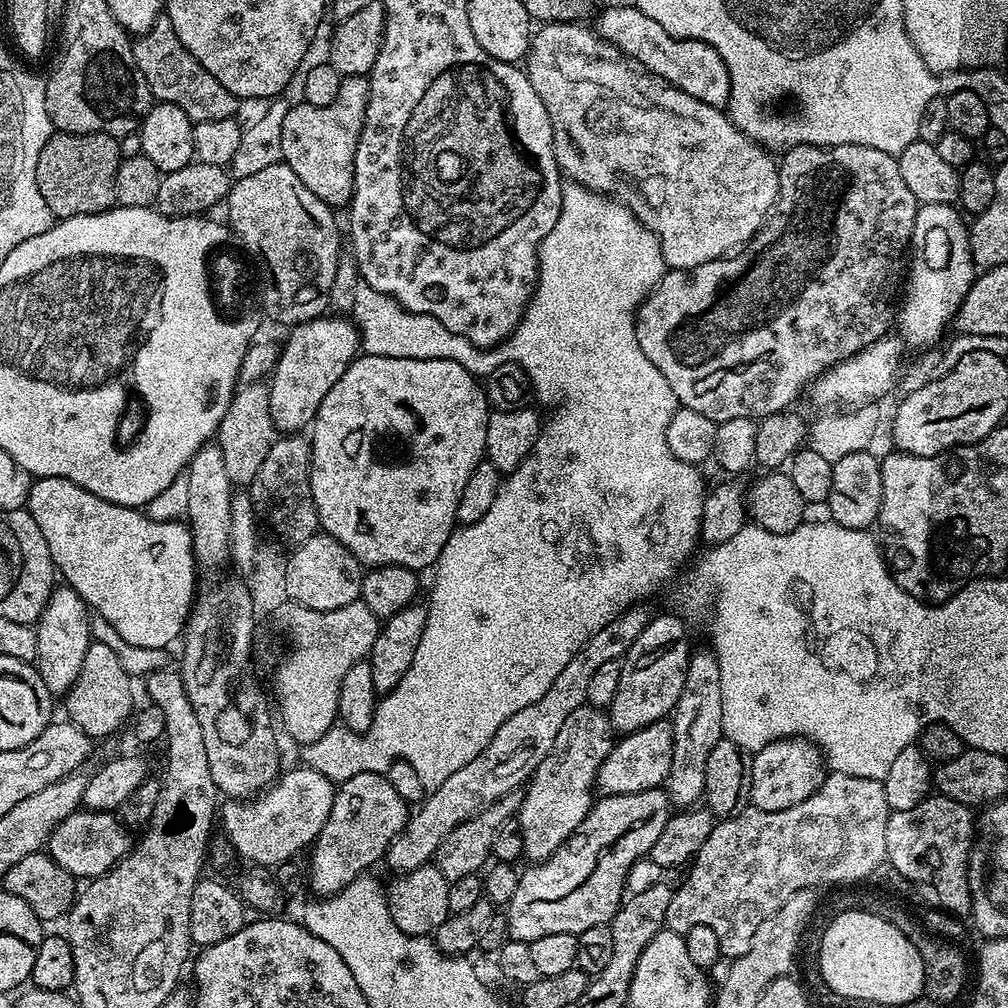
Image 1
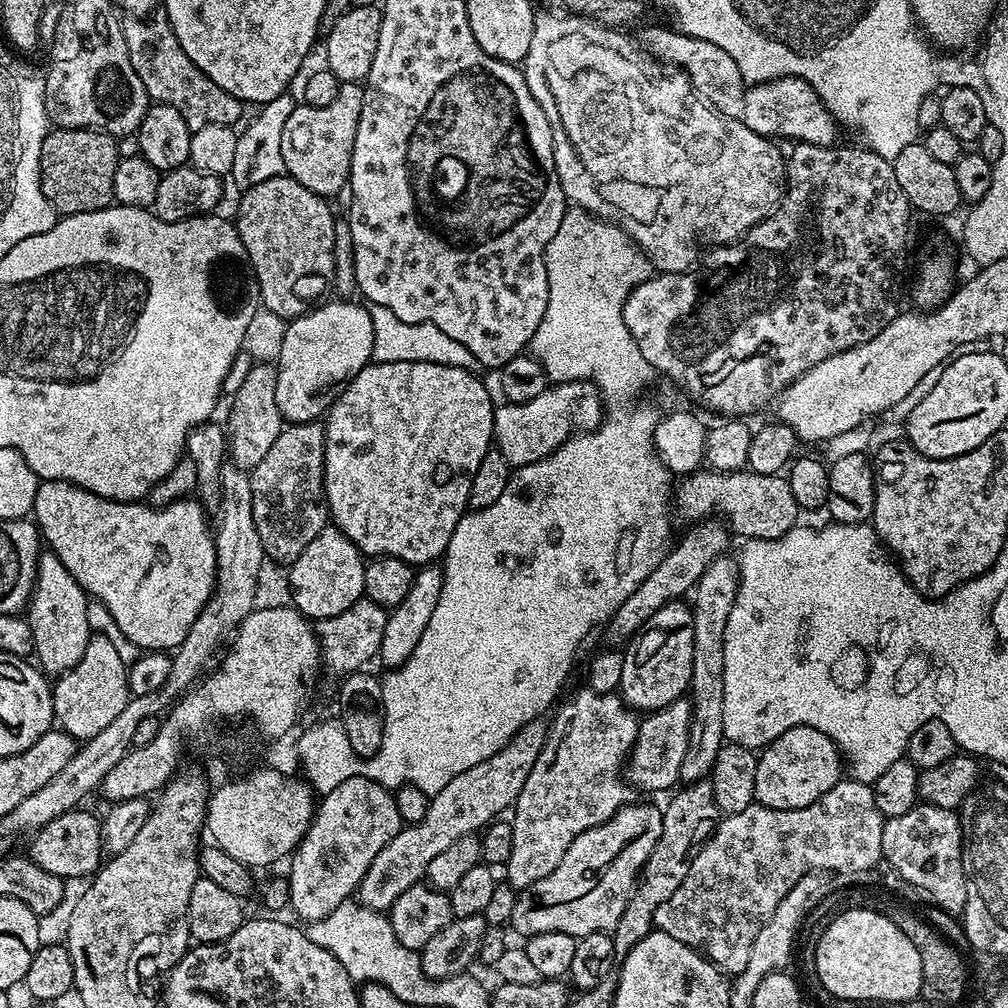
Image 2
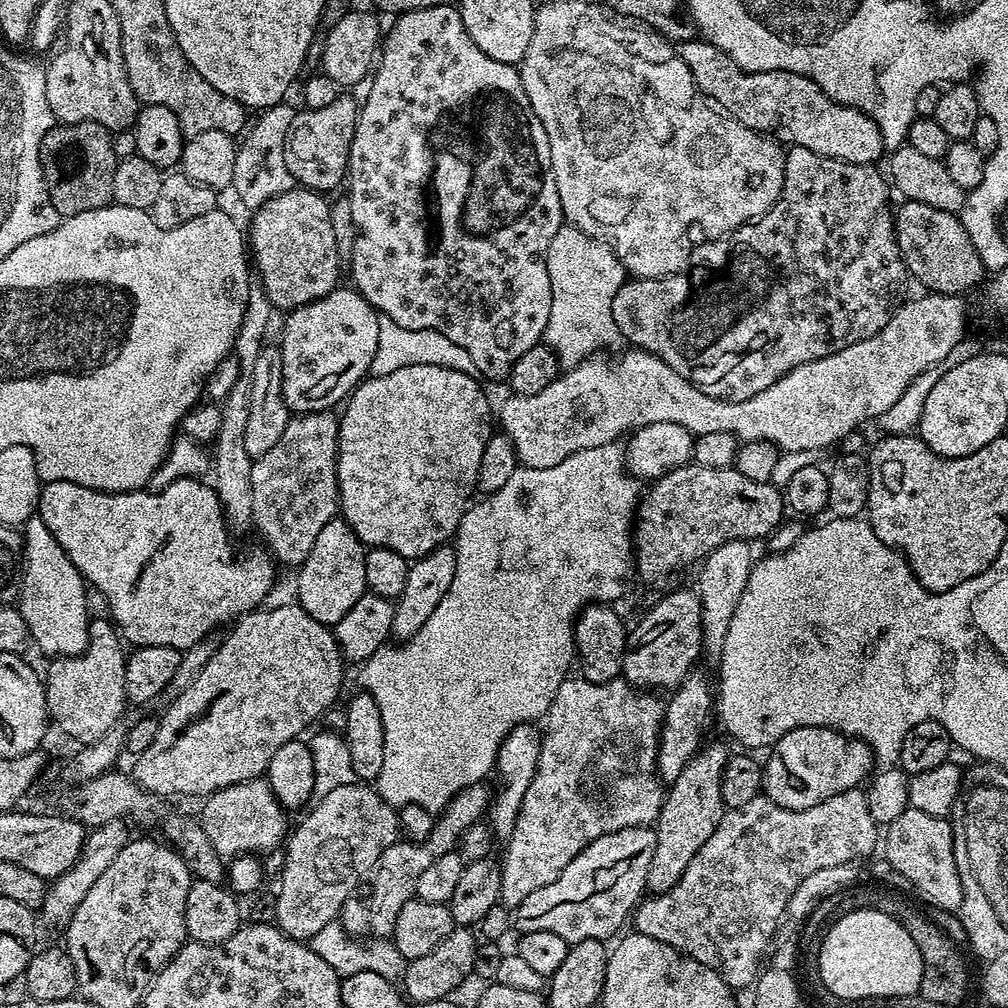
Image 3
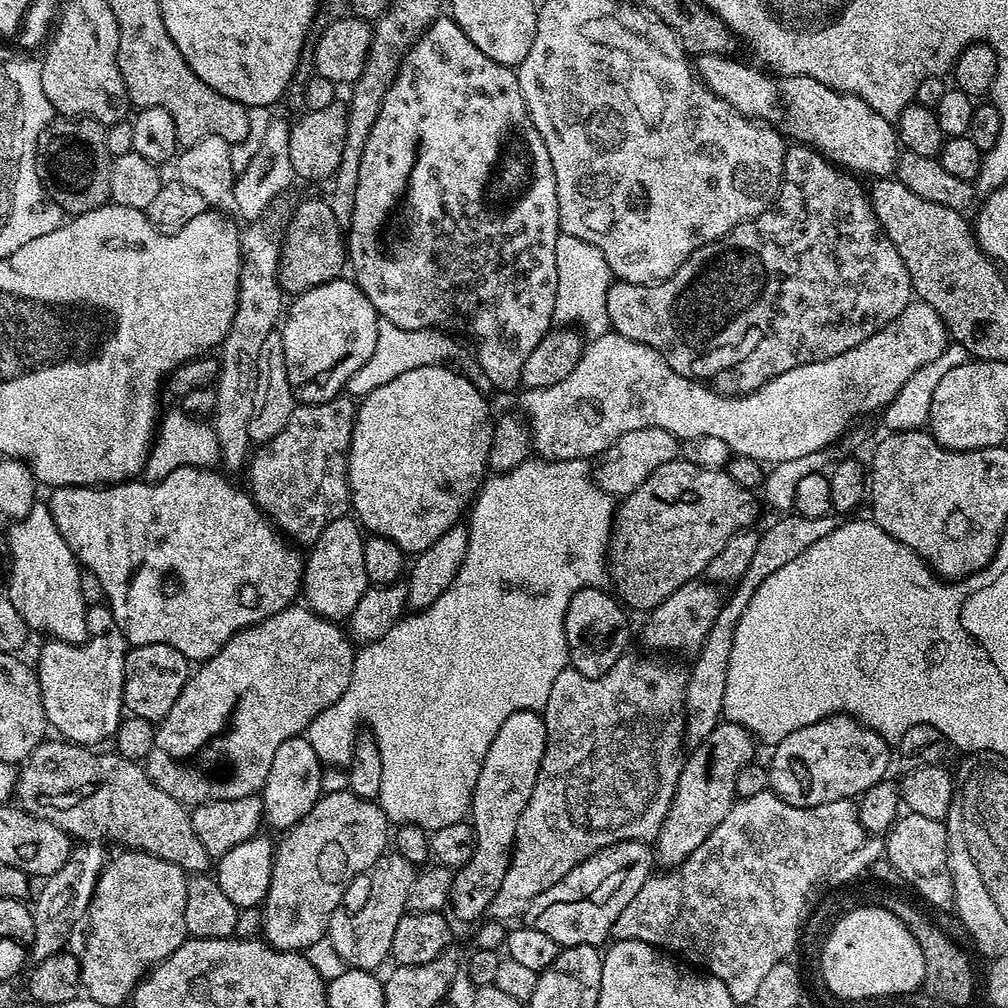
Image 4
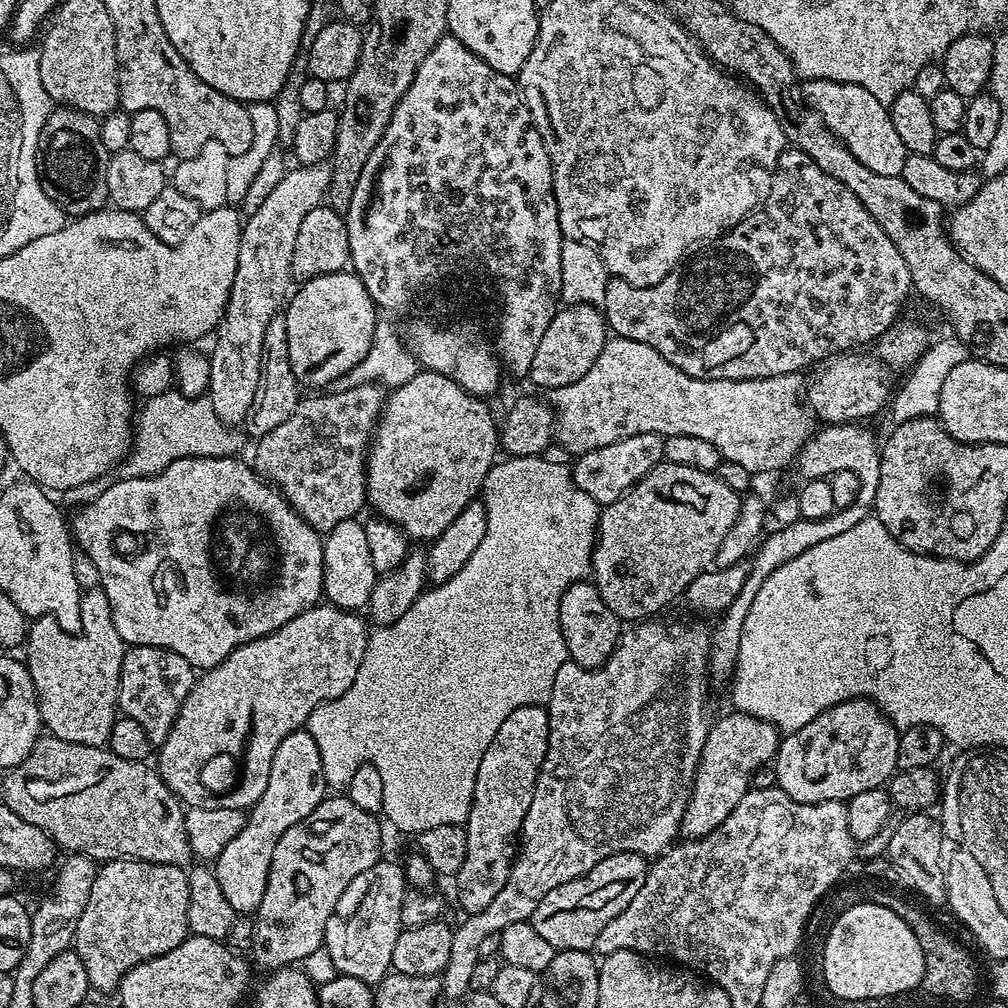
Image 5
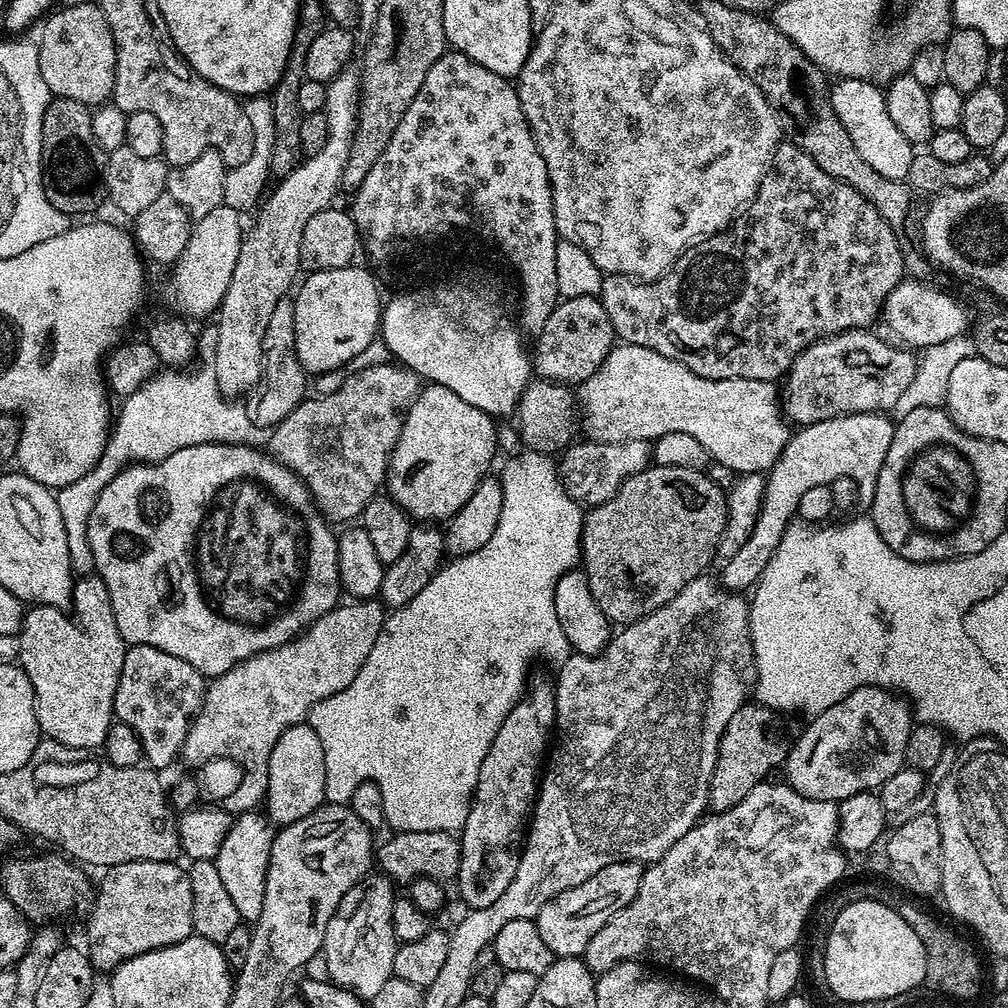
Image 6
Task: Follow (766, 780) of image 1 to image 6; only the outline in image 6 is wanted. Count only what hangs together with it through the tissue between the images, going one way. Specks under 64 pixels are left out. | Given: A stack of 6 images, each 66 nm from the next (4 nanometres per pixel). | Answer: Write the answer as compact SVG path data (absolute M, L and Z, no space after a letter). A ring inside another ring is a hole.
M862 686L807 723L782 765L786 782L806 798L839 802L859 792L879 790L890 774L905 767L906 738L910 738L914 713L903 695Z

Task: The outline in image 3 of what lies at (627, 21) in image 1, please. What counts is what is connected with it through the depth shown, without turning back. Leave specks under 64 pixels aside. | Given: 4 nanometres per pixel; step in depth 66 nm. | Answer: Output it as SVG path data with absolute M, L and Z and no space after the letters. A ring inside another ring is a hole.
M703 38L683 41L679 48L678 59L690 70L700 93L718 102L718 106L722 106L731 116L738 118L742 126L755 132L765 133L781 145L814 150L814 154L822 154L826 158L838 158L842 162L876 164L879 156L885 155L884 139L874 118L870 118L865 112L859 112L851 104L837 104L822 91L819 83L811 76L803 76L786 70L747 72L734 62L734 58L730 58L721 48Z

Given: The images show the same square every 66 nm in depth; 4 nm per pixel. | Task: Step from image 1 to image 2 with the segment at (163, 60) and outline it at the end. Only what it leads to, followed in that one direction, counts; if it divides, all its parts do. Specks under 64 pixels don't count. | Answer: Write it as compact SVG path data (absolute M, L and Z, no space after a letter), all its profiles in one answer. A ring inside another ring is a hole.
M156 10L143 18L128 18L123 21L123 26L126 54L130 54L130 66L134 66L134 74L138 74L138 78L142 78L142 86L146 86L149 101L174 106L174 110L178 110L178 114L182 114L182 118L186 118L186 126L192 133L202 130L202 126L226 126L227 124L236 126L240 124L238 122L242 102L238 98L226 94L226 90L222 90L222 86L215 84L209 76L202 74L202 70L198 70L198 66L194 66L194 62L190 62L186 50L182 50L182 42L178 42L178 34L174 34L167 12Z

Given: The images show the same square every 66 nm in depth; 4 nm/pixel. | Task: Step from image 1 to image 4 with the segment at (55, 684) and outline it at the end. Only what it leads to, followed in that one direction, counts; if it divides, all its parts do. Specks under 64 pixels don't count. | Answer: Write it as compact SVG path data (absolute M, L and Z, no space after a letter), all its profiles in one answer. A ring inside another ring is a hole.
M36 502L25 517L13 519L8 525L8 552L12 555L12 565L8 568L6 591L10 602L14 602L15 609L33 633L45 632L45 637L54 640L67 644L83 644L89 634L88 608L84 604L84 588L80 585L82 568L70 546L66 546L66 538L58 534L58 526L47 503Z

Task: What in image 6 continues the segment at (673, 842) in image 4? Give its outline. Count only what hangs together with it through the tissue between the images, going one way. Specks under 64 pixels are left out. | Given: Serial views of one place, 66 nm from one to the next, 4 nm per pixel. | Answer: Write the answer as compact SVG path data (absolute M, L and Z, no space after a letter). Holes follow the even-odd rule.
M746 702L730 718L718 746L718 762L714 766L712 785L708 787L708 808L713 813L734 807L754 786L765 783L772 771L779 769L788 757L790 736L780 725L781 717L759 702Z

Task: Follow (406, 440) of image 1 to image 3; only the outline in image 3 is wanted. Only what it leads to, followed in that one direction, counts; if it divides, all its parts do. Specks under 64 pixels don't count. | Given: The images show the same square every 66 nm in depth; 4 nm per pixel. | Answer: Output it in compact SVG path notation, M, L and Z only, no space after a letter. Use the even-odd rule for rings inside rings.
M402 366L402 370L394 370L390 374L369 375L352 389L351 396L343 405L344 413L341 411L338 416L340 421L336 456L336 477L340 491L338 512L368 548L389 548L402 554L411 562L420 556L430 554L430 550L434 550L439 544L449 543L455 537L464 513L468 511L470 501L473 499L471 496L476 488L482 450L486 450L486 442L494 432L494 416L493 413L492 416L488 413L488 396L480 389L479 383L481 384L481 381L468 370L459 372L450 370L446 366Z

